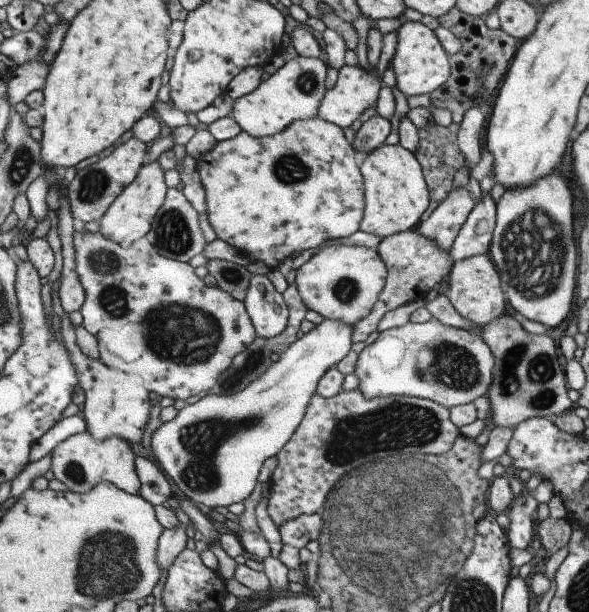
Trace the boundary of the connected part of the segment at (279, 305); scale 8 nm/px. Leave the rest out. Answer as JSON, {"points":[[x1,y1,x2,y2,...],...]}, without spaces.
{"points":[[253,274,244,306,259,338,275,338,287,327,289,310,267,274]]}

